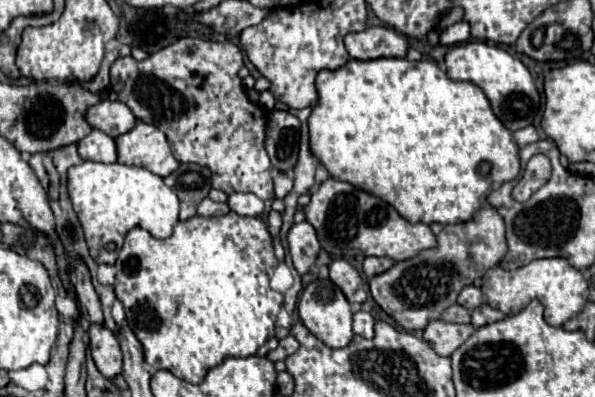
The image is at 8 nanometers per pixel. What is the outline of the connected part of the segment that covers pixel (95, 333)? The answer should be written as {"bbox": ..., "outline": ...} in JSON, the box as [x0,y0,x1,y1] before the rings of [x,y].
{"bbox":[88,325,122,379],"outline":[[[90,325],[88,337],[90,337],[90,353],[98,371],[108,379],[118,375],[122,371],[122,353],[116,335],[104,325]]]}

